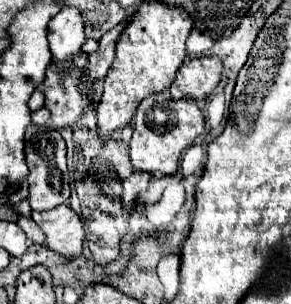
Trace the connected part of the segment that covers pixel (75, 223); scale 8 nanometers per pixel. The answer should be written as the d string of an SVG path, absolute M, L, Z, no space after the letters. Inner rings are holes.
M60 204L52 210L32 212L34 222L46 234L46 246L62 256L74 258L82 254L84 226L80 216L66 204Z

